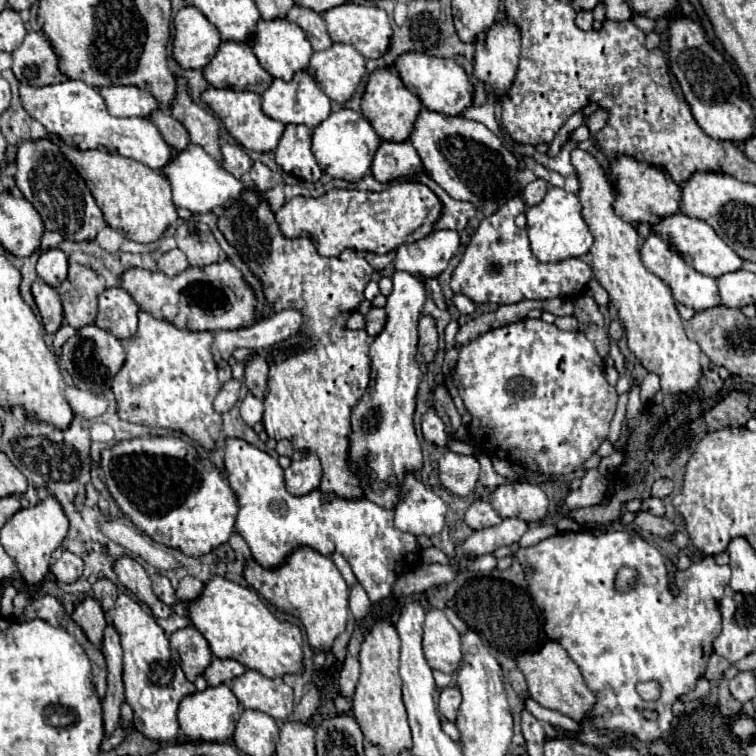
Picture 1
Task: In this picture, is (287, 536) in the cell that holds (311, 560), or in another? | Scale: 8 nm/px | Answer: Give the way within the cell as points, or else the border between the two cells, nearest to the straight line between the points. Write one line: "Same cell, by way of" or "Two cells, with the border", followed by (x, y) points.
Two cells, with the border (250, 559), (259, 563), (264, 569), (278, 569), (300, 547), (309, 547), (326, 557), (331, 557)

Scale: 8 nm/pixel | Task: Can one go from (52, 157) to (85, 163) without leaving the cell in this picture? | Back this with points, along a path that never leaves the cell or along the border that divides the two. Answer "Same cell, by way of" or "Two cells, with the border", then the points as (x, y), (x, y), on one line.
Two cells, with the border (58, 140), (60, 149), (64, 152), (66, 159), (72, 162), (79, 176), (86, 182), (88, 189), (92, 192), (98, 207), (102, 210), (107, 225)

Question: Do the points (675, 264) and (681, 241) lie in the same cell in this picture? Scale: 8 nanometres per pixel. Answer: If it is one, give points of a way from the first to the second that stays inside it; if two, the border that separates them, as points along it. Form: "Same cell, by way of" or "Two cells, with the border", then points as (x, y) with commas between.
Two cells, with the border (653, 232), (656, 232), (662, 239), (668, 241), (684, 257), (688, 265), (692, 265), (696, 271), (717, 280)

